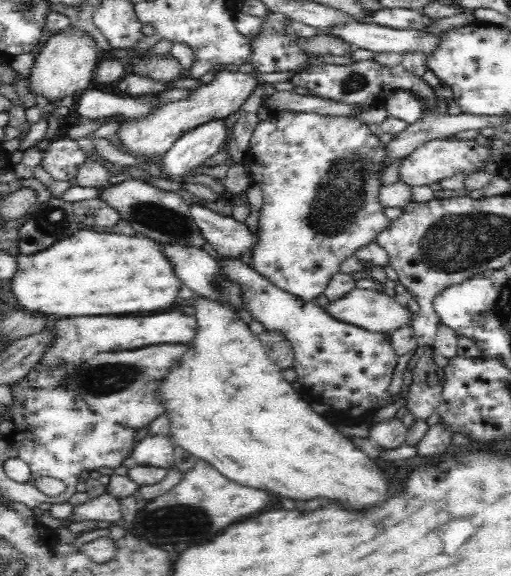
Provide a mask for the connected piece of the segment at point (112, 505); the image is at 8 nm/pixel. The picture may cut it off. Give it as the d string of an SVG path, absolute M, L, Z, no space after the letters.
M105 492L96 498L88 498L83 504L74 505L71 522L100 520L100 522L112 523L120 520L121 516L120 499Z

